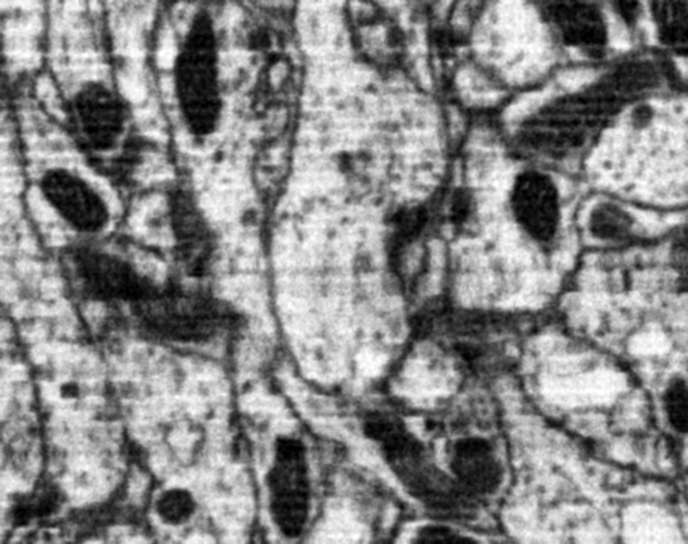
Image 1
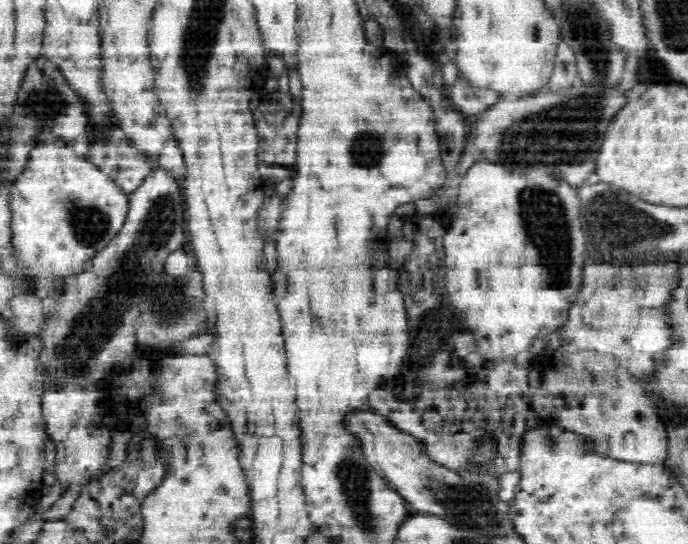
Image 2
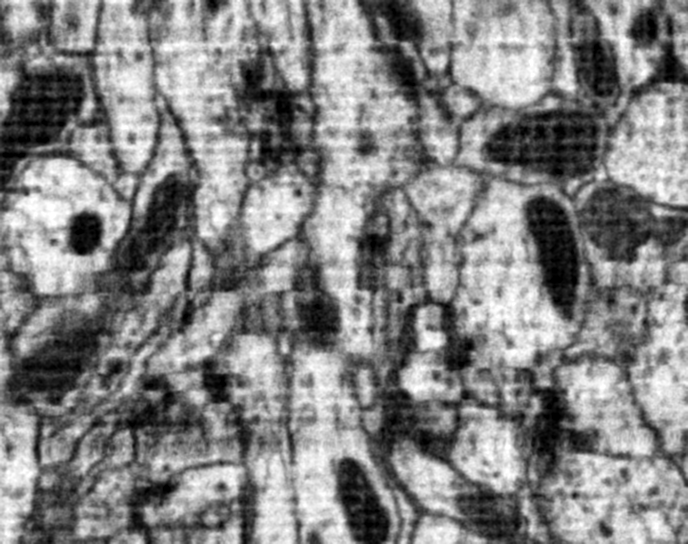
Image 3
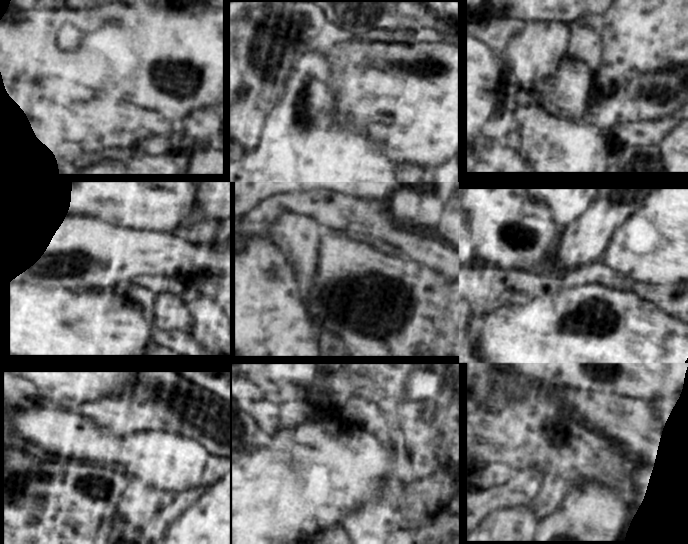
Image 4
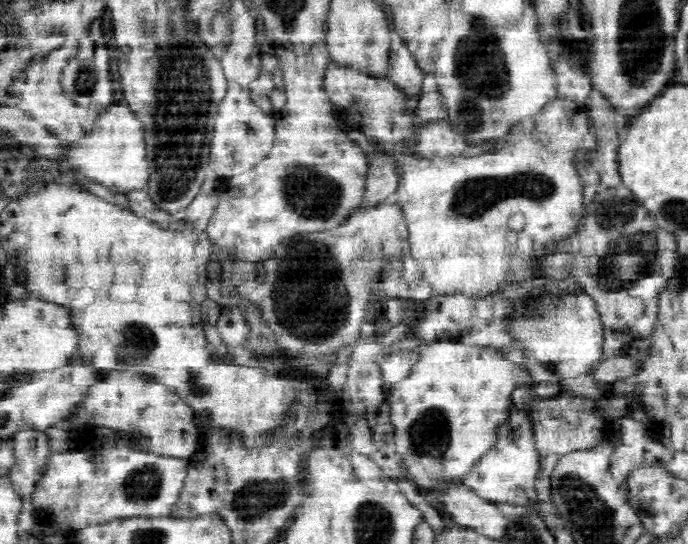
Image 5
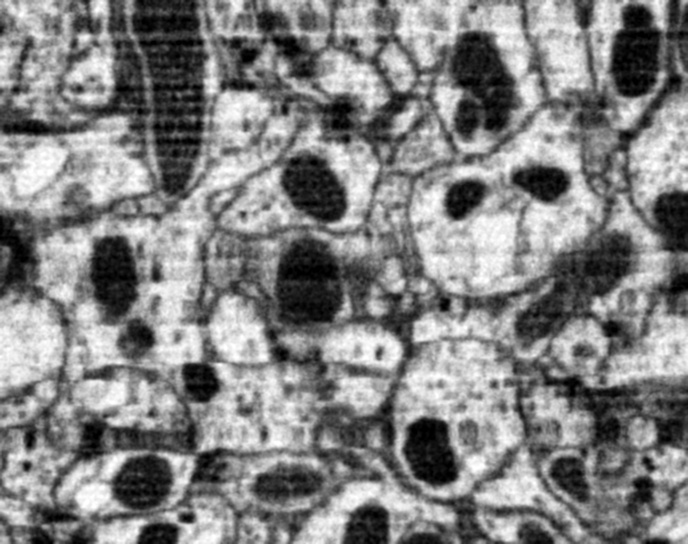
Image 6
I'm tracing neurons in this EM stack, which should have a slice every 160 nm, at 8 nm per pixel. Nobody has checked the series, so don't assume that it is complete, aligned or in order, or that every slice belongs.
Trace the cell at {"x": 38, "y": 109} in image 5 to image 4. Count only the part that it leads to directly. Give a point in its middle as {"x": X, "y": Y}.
{"x": 140, "y": 501}

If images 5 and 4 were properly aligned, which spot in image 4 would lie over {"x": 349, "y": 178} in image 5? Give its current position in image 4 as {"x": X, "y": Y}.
{"x": 260, "y": 235}

